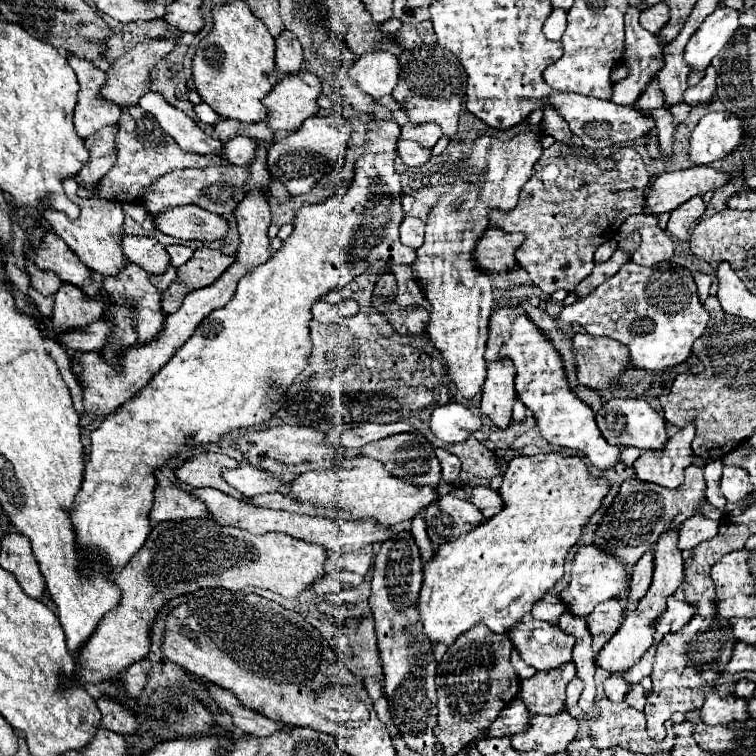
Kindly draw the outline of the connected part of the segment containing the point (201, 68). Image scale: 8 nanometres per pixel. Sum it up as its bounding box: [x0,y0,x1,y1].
[192,1,276,121]

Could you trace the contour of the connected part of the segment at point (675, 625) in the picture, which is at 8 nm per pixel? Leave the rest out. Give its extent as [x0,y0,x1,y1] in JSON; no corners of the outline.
[654,593,694,635]

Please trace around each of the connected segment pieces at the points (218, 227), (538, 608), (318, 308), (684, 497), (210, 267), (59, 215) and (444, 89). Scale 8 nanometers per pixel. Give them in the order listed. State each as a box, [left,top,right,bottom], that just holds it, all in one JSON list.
[[156,205,228,241],[530,601,564,621],[312,301,346,325],[594,465,722,569],[160,247,234,313],[40,177,128,275],[392,43,468,139]]

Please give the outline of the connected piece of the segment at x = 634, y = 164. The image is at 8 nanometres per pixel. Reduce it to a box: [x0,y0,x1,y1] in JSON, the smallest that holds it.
[490,141,650,295]

